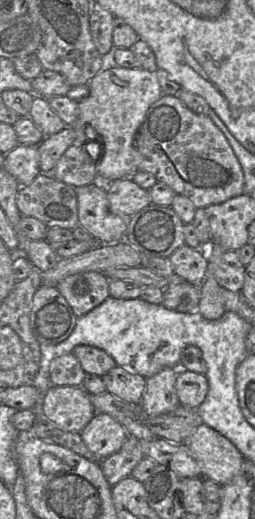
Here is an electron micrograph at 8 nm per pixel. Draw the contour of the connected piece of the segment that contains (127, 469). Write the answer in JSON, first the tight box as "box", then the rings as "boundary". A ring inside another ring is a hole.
{"box":[99,436,144,486],"boundary":[[[129,436],[119,451],[99,463],[106,480],[113,486],[122,479],[131,476],[134,467],[144,457],[140,441]]]}

